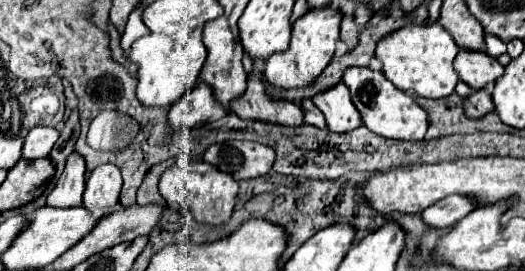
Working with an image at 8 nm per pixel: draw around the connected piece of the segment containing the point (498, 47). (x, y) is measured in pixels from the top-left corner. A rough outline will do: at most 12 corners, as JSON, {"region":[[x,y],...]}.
{"region":[[485,31],[485,49],[491,57],[507,51],[501,39]]}

